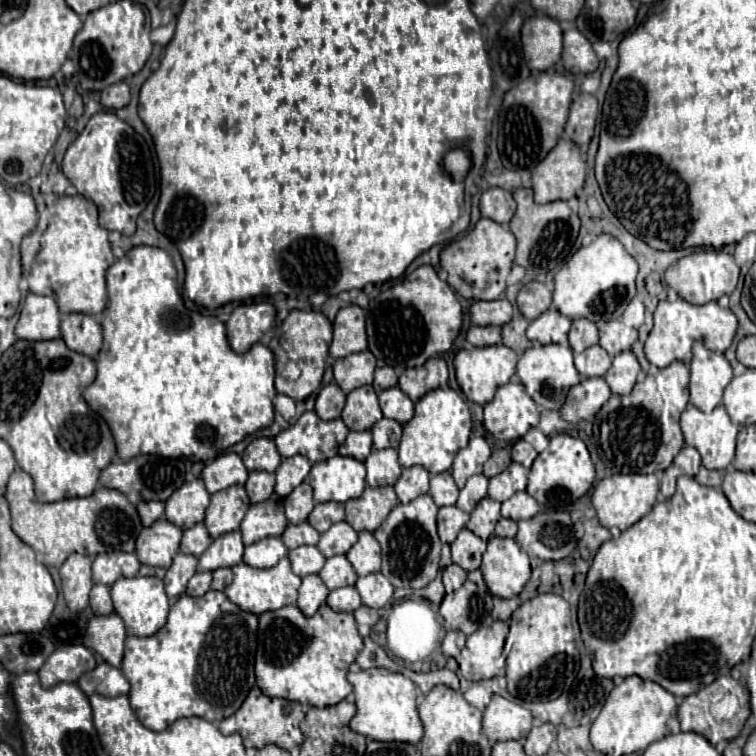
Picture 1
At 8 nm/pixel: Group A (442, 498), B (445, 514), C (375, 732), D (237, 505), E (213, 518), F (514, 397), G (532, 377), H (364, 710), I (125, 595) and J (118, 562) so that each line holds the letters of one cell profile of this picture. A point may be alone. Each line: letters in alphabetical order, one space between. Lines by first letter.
A
B
C H
D E
F
G
I
J

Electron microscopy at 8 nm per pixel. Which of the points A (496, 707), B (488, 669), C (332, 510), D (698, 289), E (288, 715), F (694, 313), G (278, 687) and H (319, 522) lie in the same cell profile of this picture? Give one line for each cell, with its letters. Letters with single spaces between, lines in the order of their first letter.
A
B
C H
D
E
F
G

